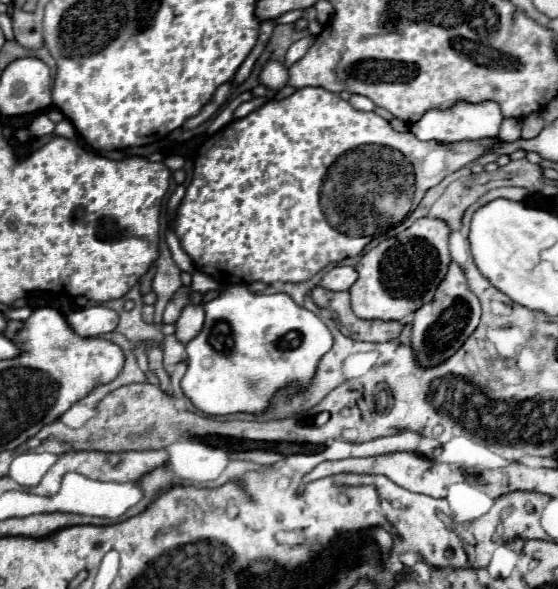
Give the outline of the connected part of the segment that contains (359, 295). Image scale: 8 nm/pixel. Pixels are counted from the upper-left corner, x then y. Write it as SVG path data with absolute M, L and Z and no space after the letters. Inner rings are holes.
M426 216L416 220L402 234L382 240L378 246L366 252L356 264L358 280L350 288L354 314L366 320L404 320L422 304L430 302L450 264L448 236L450 228L446 222Z

